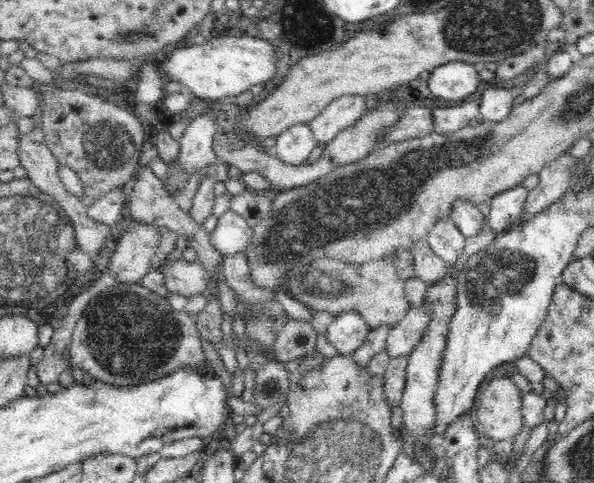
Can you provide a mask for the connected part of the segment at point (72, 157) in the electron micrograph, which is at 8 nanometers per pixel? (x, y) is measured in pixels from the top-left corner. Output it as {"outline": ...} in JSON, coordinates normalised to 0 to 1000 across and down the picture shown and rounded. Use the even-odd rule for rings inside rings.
{"outline":[[[72,174],[67,188],[72,193],[74,217],[72,267],[74,288],[82,313],[103,342],[113,342],[130,358],[140,379],[143,404],[158,414],[173,408],[180,398],[195,387],[217,387],[227,371],[231,340],[237,323],[237,304],[242,284],[242,248],[227,240],[219,228],[204,224],[200,217],[175,203],[152,199],[131,186],[88,184]]]}

